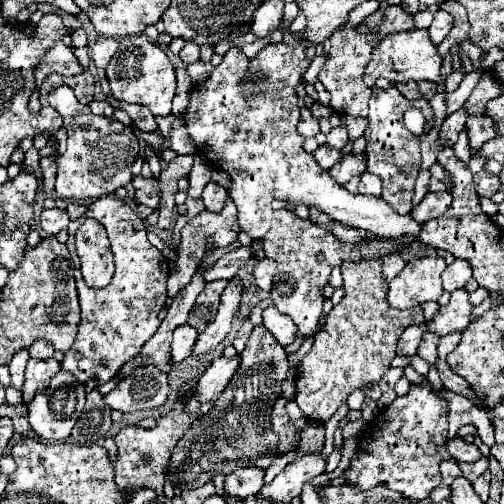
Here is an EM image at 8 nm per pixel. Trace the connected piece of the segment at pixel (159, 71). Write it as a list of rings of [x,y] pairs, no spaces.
[[[133,36],[117,50],[113,62],[107,66],[107,80],[113,98],[129,104],[147,106],[155,116],[171,114],[171,100],[175,94],[175,68],[167,54],[147,36]]]

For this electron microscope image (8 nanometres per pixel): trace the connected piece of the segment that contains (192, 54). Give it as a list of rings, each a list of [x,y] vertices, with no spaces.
[[[187,42],[187,44],[183,46],[183,50],[179,52],[179,58],[181,58],[185,64],[197,62],[197,60],[199,60],[199,46],[193,44],[193,42]]]

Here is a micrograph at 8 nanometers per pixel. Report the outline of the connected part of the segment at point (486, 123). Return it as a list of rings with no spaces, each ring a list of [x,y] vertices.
[[[469,116],[467,118],[467,134],[469,134],[469,146],[477,150],[481,144],[485,144],[491,138],[497,138],[497,122],[491,116]]]

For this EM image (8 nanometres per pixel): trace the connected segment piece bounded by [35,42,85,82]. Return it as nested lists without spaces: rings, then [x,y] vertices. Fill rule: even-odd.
[[[57,42],[47,52],[47,56],[37,64],[37,70],[35,70],[37,82],[43,82],[43,78],[49,76],[51,72],[57,72],[63,76],[77,76],[77,74],[83,74],[85,68],[77,62],[77,58],[69,46],[65,46],[63,42]]]

